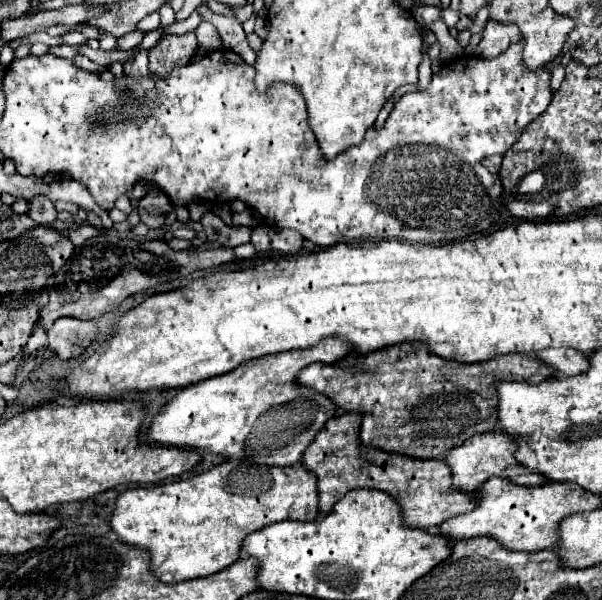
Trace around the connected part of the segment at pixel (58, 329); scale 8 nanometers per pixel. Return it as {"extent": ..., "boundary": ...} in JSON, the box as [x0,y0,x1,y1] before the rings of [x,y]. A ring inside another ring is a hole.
{"extent":[48,318,98,362],"boundary":[[[58,318],[48,328],[48,348],[62,360],[68,362],[80,356],[98,336],[94,320]]]}

